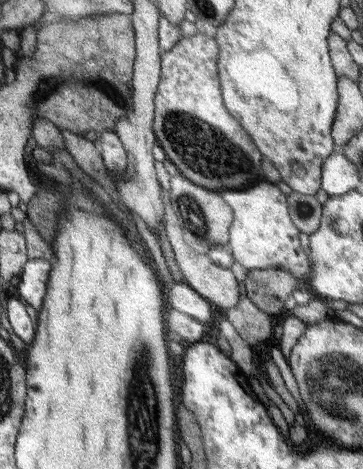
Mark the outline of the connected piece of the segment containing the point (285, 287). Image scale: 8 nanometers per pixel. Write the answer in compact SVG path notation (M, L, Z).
M250 270L244 282L246 297L267 316L278 314L283 302L296 290L298 279L288 270Z

